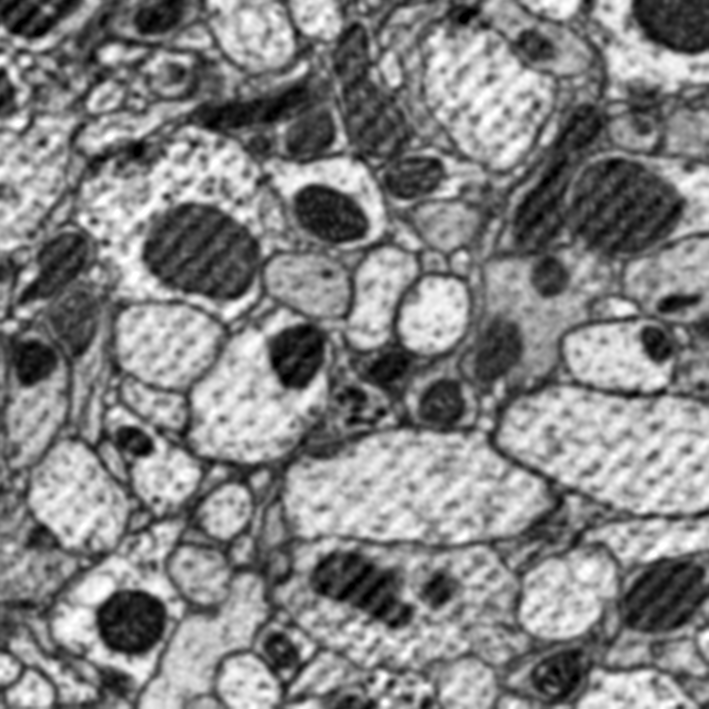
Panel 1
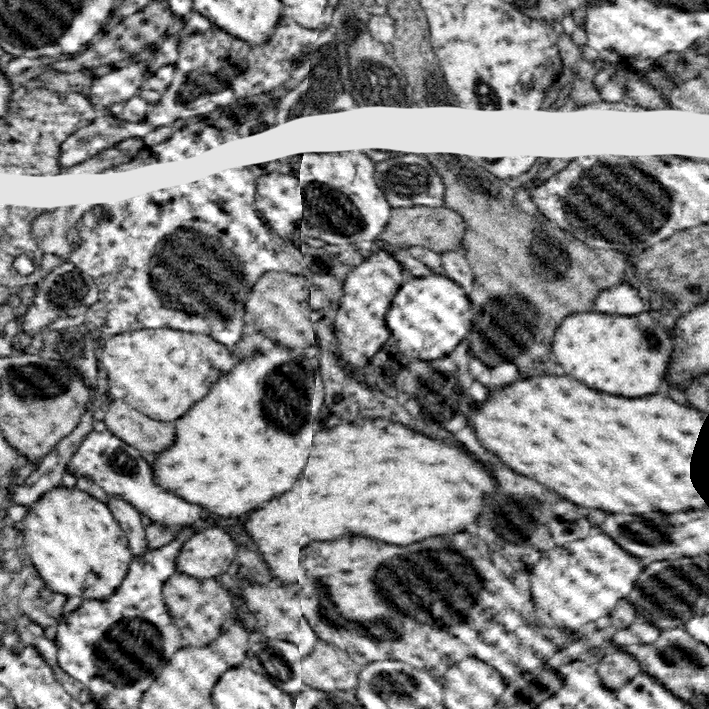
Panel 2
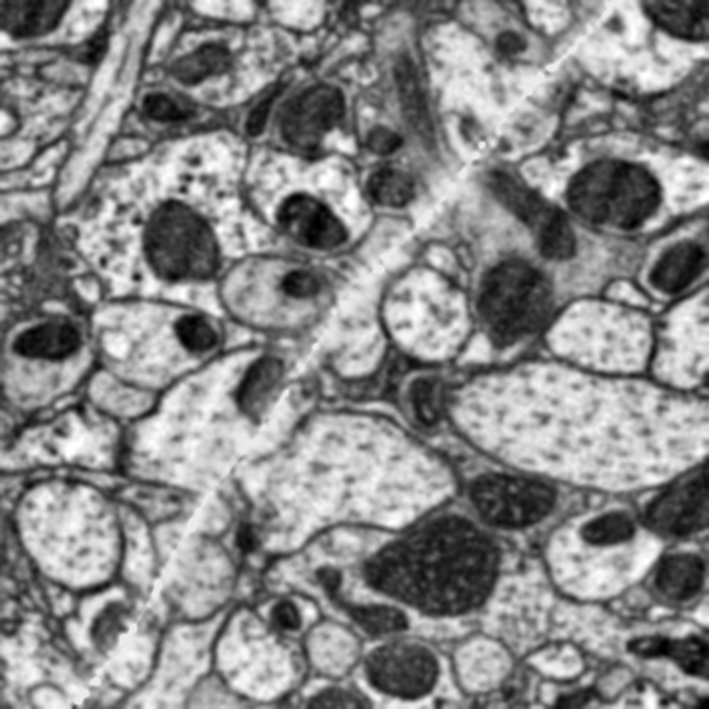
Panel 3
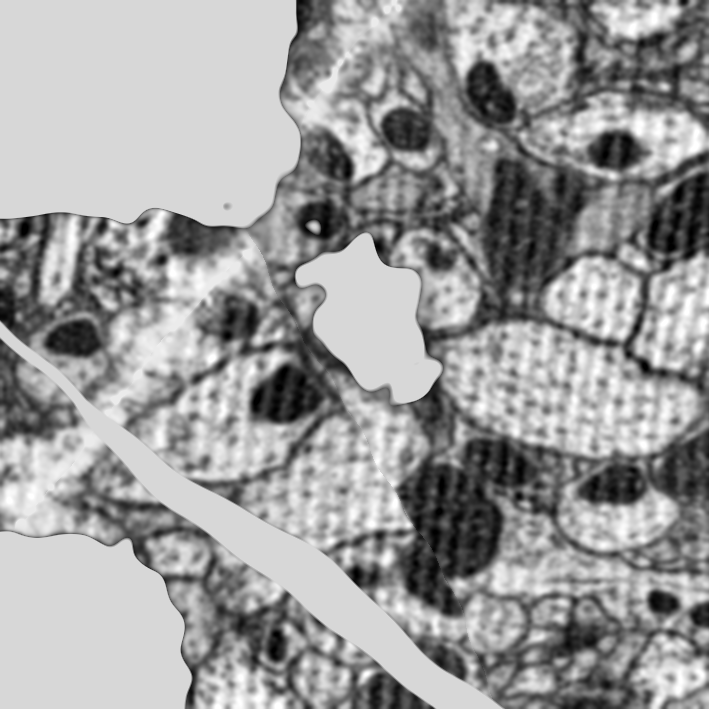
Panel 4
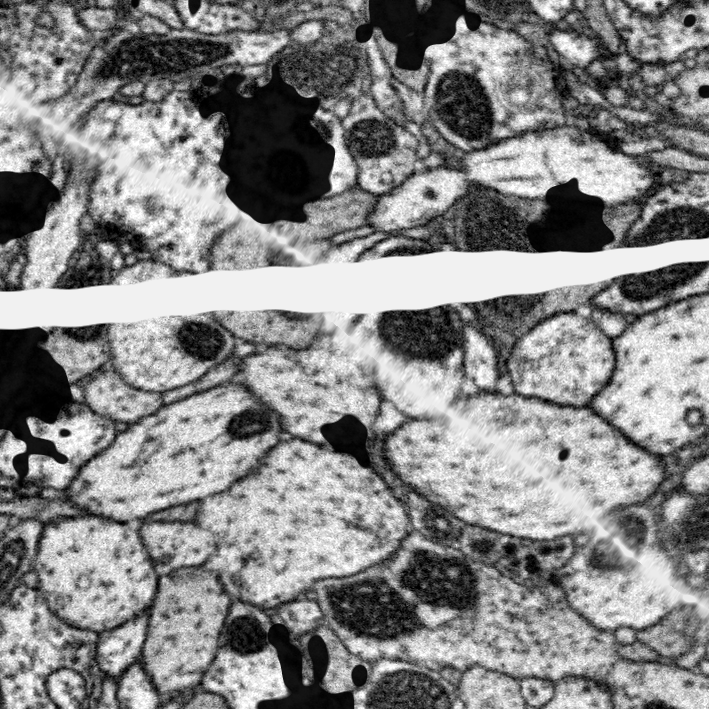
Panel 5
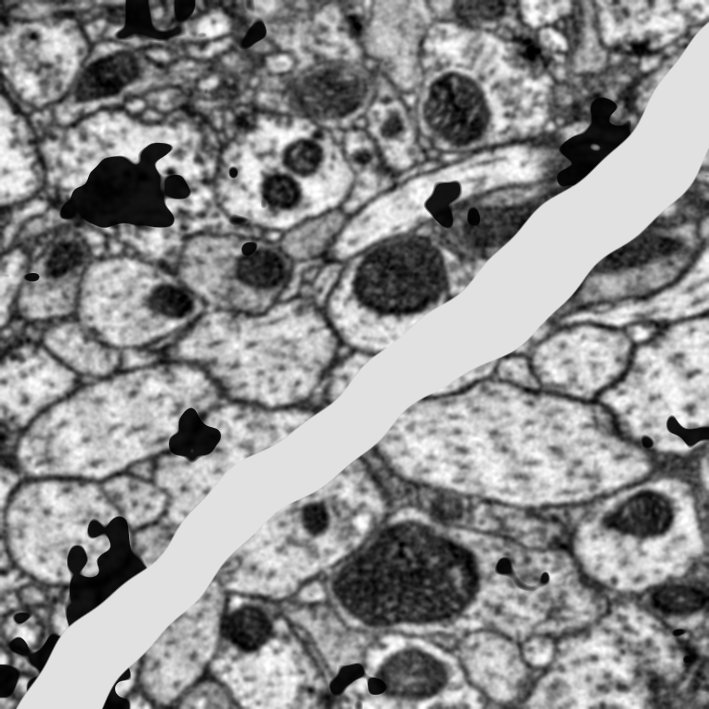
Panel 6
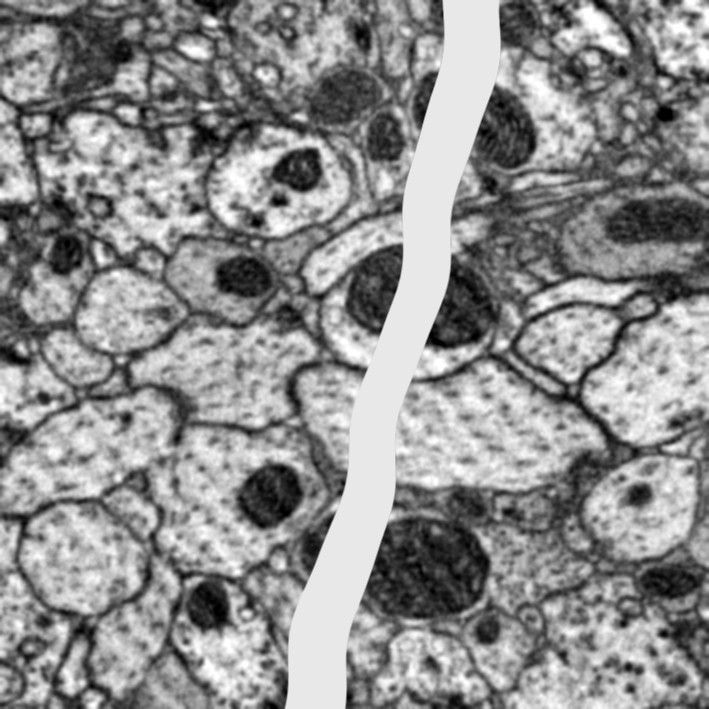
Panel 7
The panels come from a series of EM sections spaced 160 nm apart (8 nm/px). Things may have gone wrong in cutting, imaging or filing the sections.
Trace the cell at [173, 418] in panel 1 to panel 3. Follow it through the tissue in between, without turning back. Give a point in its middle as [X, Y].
[120, 401]

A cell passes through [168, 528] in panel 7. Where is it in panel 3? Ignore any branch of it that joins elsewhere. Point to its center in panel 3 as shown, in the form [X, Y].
[343, 469]

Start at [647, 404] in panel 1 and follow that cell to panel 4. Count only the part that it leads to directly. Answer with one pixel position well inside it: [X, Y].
[523, 381]

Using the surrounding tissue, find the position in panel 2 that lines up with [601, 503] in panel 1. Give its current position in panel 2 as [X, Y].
[603, 509]

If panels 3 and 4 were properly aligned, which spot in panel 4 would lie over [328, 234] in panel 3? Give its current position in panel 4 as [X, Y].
[354, 173]

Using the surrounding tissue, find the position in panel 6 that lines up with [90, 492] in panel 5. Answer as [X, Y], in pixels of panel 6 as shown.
[61, 446]

